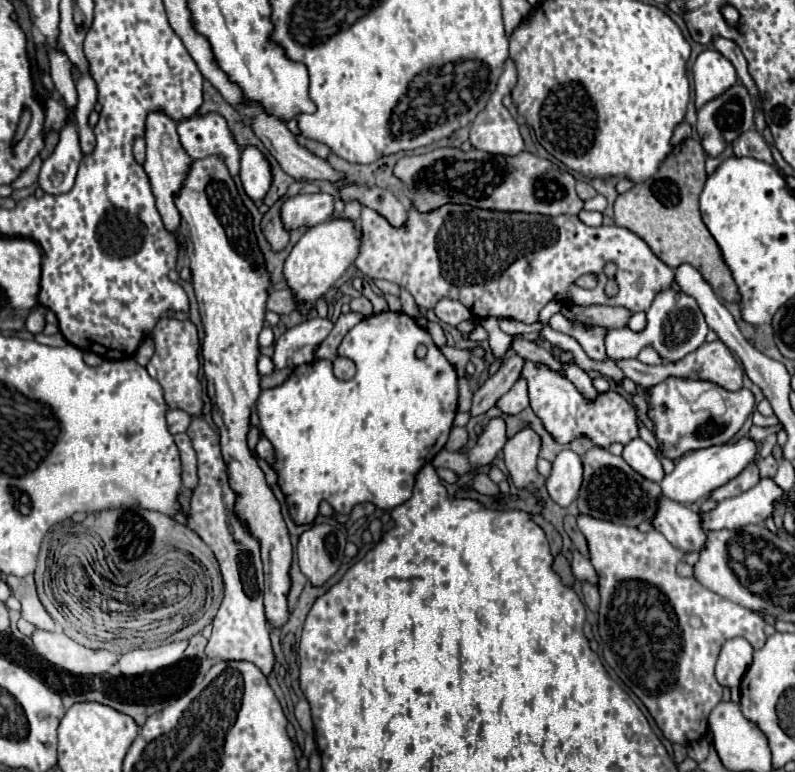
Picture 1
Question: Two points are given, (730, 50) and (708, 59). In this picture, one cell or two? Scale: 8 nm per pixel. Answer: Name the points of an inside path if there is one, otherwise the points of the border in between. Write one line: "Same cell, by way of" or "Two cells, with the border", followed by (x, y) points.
Two cells, with the border (711, 46), (721, 52), (727, 60), (731, 61), (731, 64), (735, 67), (737, 78)

